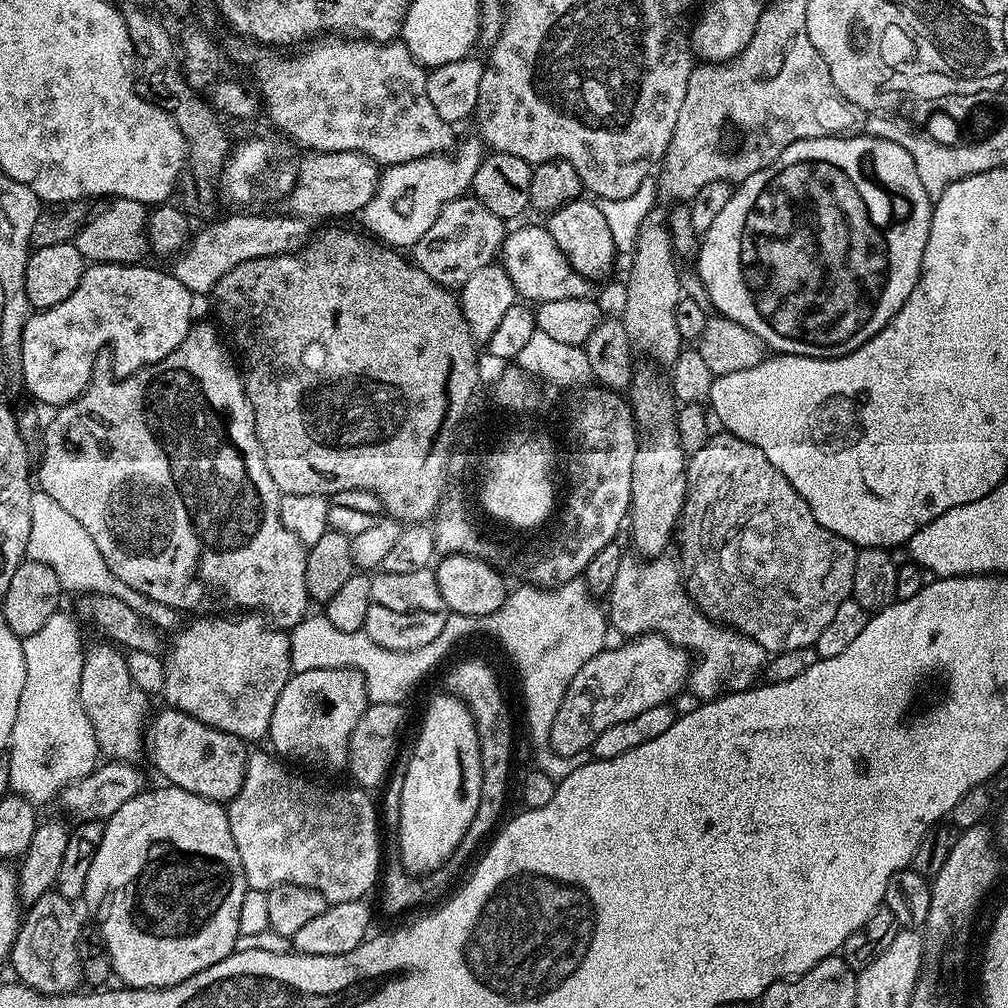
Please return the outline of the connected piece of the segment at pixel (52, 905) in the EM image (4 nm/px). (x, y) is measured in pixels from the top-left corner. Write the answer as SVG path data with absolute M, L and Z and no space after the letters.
M50 890L38 898L38 902L27 905L23 913L20 929L12 947L10 968L16 971L15 979L26 987L34 989L42 996L65 996L67 992L75 992L81 987L80 963L78 962L78 934L82 921L76 917L77 905L71 900L62 898L62 894Z

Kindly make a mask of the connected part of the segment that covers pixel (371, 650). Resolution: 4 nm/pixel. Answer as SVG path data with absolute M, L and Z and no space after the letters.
M577 578L559 584L556 588L538 588L535 584L521 583L521 588L513 587L508 594L508 600L494 614L485 616L463 616L457 612L449 615L446 626L442 626L442 634L434 638L421 648L415 648L409 652L391 652L382 646L378 646L364 631L346 634L346 630L334 630L334 626L322 614L309 614L303 620L299 620L288 632L290 642L290 662L293 673L305 672L306 670L334 670L335 668L353 668L362 674L364 685L368 691L368 699L374 704L399 704L405 703L404 699L420 684L420 679L455 646L459 640L472 636L475 632L489 632L498 643L504 647L506 655L512 659L516 672L520 675L520 684L524 687L524 716L528 719L528 732L536 744L542 744L536 752L535 767L559 782L569 776L573 770L582 762L580 756L557 756L548 744L550 730L554 726L554 718L558 718L558 710L562 706L562 698L574 682L574 674L590 662L600 652L604 651L609 643L610 621L605 609L598 605L597 597L588 591L587 584L583 579Z

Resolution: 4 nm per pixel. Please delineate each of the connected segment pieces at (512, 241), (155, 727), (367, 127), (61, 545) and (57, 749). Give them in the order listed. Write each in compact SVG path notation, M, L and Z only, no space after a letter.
M528 224L525 228L514 229L513 232L511 229L505 235L504 241L500 243L498 260L503 264L510 282L514 282L517 297L523 298L525 301L536 300L535 303L541 305L546 302L558 302L562 298L589 298L593 295L593 281L587 280L582 274L578 274L578 270L574 270L574 266L570 266L566 254L562 254L562 250L558 250L558 242L554 242L554 238L550 238L547 227L540 225L539 228L536 224Z
M164 706L160 713L151 717L146 728L146 756L152 759L152 764L165 776L167 783L174 788L181 788L190 794L198 794L207 800L227 802L235 798L238 790L242 790L242 782L246 778L246 766L250 748L243 740L234 734L226 734L217 728L198 722L198 718L190 718L182 710Z
M324 34L301 47L297 56L270 56L255 43L248 42L245 45L240 52L240 60L253 66L252 72L260 87L258 96L263 111L264 108L268 111L274 127L281 128L290 139L297 140L302 147L308 148L304 150L357 152L366 154L381 166L387 166L410 162L414 158L444 154L453 147L453 125L438 118L438 110L434 110L430 94L426 94L428 72L423 64L413 58L403 42Z
M39 490L33 491L30 502L30 538L26 542L26 556L34 562L42 562L42 566L50 566L50 570L58 574L58 582L65 593L118 598L164 634L175 633L181 627L181 613L177 609L162 602L154 602L154 598L138 594L138 590L130 590L130 586L126 586L126 582L122 582L122 578L118 578L118 574L114 574L114 570L106 566L106 558L102 558L88 531L67 510L62 510L62 506L58 506L58 502L50 498L50 494Z
M53 618L50 622L46 622L42 626L42 630L38 630L38 634L30 634L23 637L24 641L24 657L26 658L26 686L22 686L22 698L18 698L18 714L14 718L14 730L12 731L12 739L10 747L6 753L8 759L8 784L13 793L18 796L24 796L33 802L41 802L40 800L48 800L57 795L60 789L67 784L75 784L84 776L88 776L98 767L98 759L101 755L100 748L96 744L94 738L94 726L90 726L90 718L86 718L86 714L80 705L80 683L82 682L82 666L84 665L84 649L86 640L80 637L80 632L76 629L77 621L60 620L61 618Z

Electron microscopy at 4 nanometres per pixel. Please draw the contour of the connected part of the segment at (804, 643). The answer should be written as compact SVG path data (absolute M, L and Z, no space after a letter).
M717 432L688 460L688 493L678 525L678 563L684 586L705 616L758 642L770 654L813 647L838 606L852 595L858 549L826 526L818 526L818 518L810 514L798 490L786 482L786 474L756 444L730 432Z

